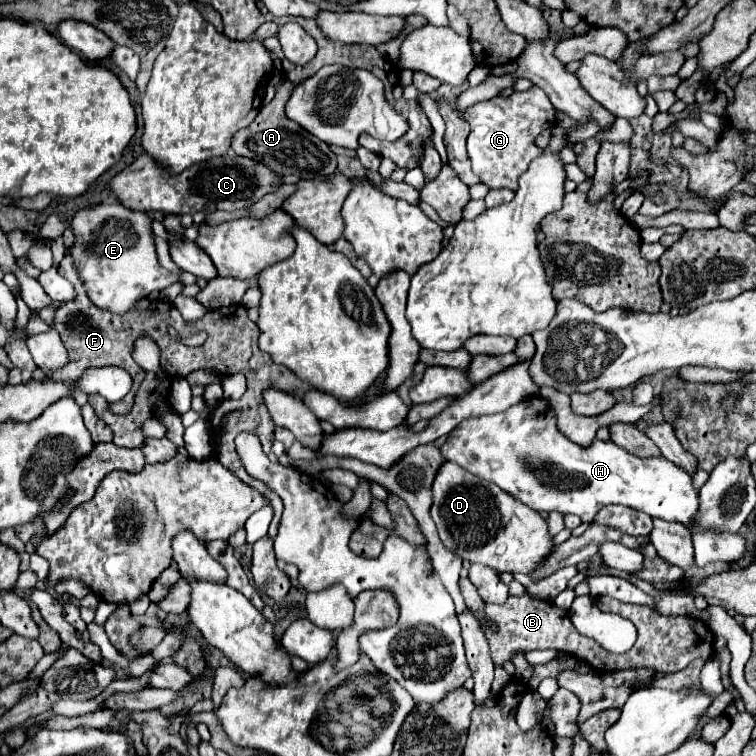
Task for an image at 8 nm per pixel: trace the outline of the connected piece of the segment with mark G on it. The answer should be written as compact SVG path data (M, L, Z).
M531 87L505 99L493 97L489 101L475 103L463 111L463 117L471 125L467 151L473 163L473 173L479 175L481 181L491 189L507 187L511 191L517 191L519 175L527 171L529 163L537 155L541 155L541 149L535 145L535 137L557 121L557 111L545 91Z

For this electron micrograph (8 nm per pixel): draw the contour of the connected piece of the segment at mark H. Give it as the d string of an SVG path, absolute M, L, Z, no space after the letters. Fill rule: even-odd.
M541 397L525 399L495 415L463 421L449 433L449 441L441 451L447 461L497 483L539 513L573 513L583 523L593 523L601 507L625 505L647 513L651 519L677 521L685 527L695 523L697 489L681 467L663 457L635 457L613 441L595 439L589 447L579 447L557 429L555 411Z

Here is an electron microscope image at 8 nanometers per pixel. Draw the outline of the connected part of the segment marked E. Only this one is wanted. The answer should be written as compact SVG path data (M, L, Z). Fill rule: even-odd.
M103 203L93 209L79 211L71 225L75 233L71 255L85 281L89 297L97 307L121 315L149 293L180 282L175 274L163 269L157 261L151 219L147 213L125 209L121 203Z

